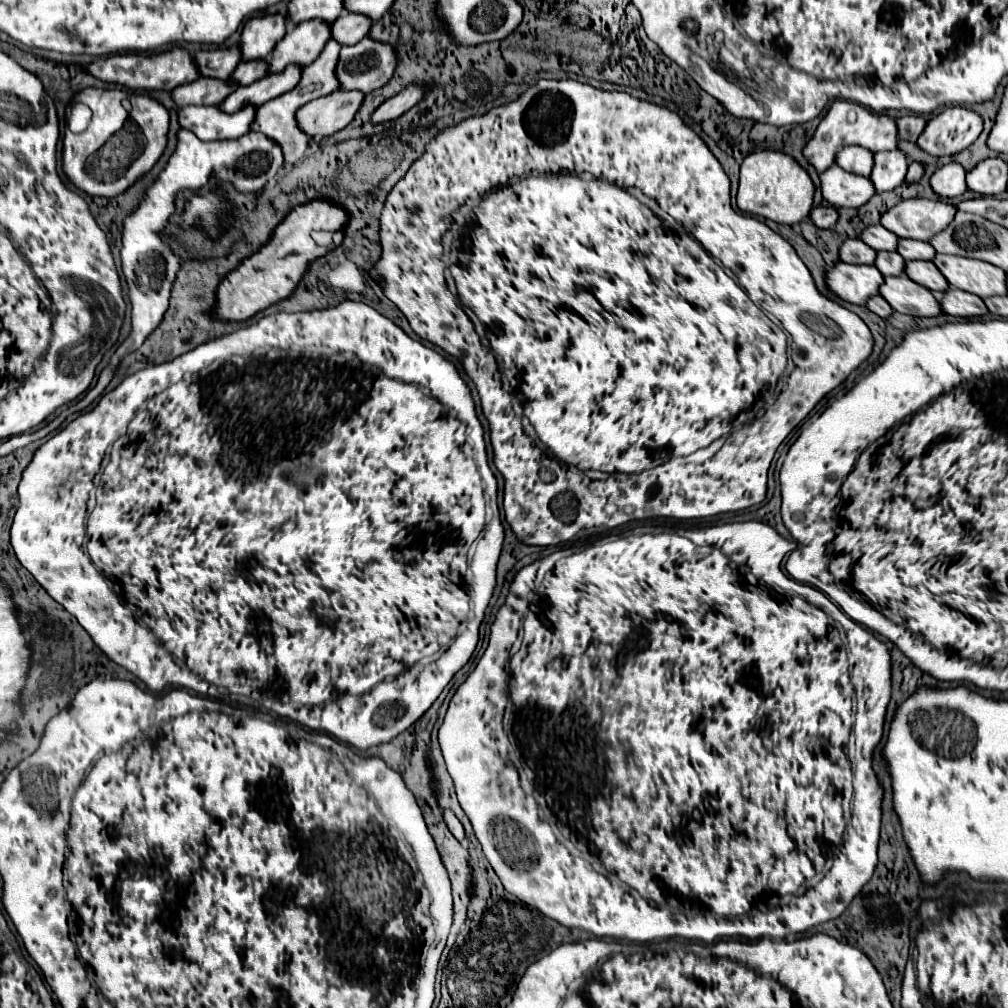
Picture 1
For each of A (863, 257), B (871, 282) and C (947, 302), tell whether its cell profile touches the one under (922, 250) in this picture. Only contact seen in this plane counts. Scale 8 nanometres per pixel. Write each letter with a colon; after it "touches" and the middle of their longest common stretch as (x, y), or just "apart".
A: apart
B: apart
C: apart

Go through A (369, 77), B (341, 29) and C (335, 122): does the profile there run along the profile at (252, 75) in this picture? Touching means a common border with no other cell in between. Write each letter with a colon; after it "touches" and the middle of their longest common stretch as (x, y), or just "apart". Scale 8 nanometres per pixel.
A: apart
B: apart
C: apart

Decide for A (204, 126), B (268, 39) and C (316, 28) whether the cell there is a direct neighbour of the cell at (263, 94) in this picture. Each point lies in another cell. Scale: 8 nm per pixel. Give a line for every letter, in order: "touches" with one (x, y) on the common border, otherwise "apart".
A: touches (238, 110)
B: apart
C: touches (283, 70)

